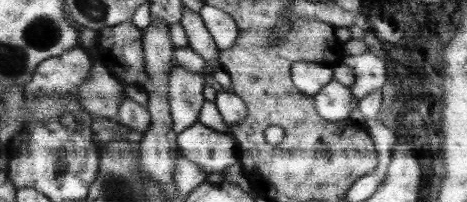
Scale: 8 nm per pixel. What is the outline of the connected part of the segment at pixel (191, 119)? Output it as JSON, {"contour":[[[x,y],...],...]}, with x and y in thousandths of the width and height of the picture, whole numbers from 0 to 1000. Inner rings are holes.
{"contour":[[[370,327],[370,342],[366,342],[366,366],[362,371],[362,535],[368,574],[368,639],[379,663],[424,604],[430,530],[441,500],[433,460],[437,391],[435,371],[409,356],[392,332]]]}

